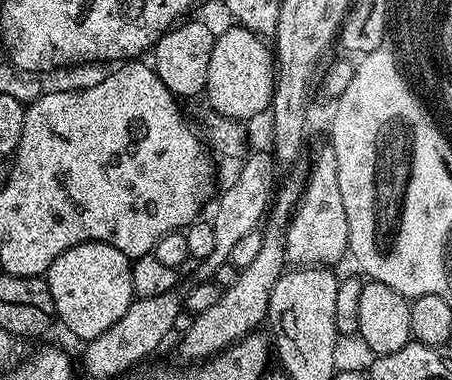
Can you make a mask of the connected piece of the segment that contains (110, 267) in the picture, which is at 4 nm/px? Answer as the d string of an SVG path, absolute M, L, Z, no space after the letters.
M85 242L68 248L68 252L61 254L44 275L52 292L57 321L63 322L81 340L108 332L108 328L128 312L136 297L132 288L131 265L131 259L126 258L124 252L103 242Z

